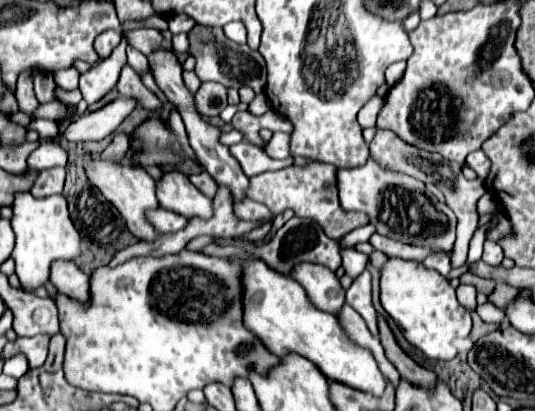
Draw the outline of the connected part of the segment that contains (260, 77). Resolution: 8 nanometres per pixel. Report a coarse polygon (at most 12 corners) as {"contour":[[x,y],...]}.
{"contour":[[195,25],[189,55],[203,83],[255,93],[267,69],[259,51]]}

